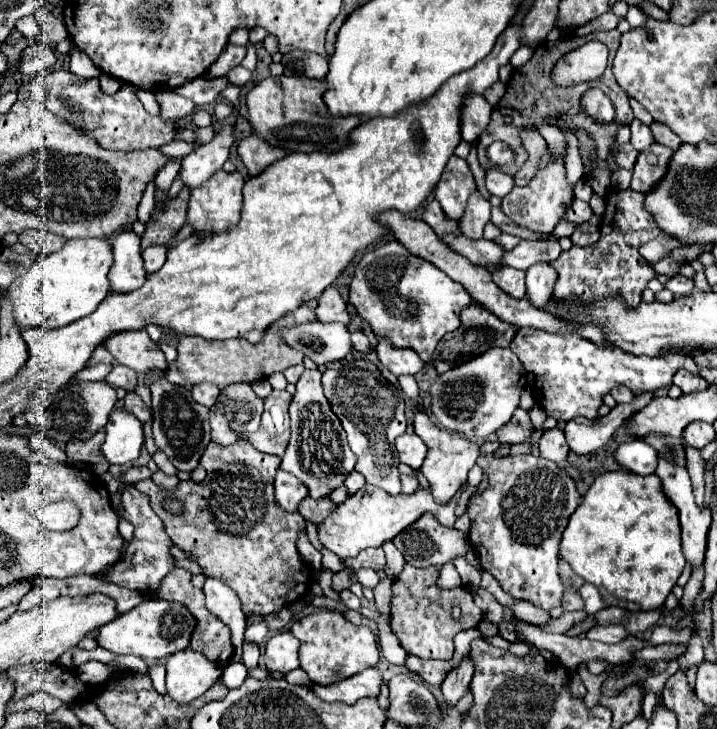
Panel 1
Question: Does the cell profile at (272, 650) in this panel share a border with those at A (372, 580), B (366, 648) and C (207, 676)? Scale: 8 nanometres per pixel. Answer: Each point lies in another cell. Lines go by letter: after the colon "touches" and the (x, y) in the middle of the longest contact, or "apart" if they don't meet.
A: apart
B: touches (299, 644)
C: apart

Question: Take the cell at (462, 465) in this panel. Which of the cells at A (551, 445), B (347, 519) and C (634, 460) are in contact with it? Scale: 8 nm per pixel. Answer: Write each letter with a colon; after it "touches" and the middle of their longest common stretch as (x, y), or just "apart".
A: apart
B: touches (448, 500)
C: apart

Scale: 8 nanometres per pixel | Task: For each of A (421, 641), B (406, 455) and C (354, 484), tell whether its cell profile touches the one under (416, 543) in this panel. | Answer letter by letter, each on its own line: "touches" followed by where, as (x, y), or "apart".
A: touches (421, 567)
B: apart
C: apart

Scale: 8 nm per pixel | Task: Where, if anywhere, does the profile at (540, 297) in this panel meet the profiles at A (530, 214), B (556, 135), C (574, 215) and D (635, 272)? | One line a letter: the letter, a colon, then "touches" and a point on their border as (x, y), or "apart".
A: apart
B: apart
C: apart
D: touches (556, 277)

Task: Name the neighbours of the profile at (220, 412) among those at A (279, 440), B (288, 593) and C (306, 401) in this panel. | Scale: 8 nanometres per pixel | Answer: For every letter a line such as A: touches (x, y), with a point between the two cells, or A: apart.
A: touches (259, 423)
B: touches (226, 445)
C: apart

